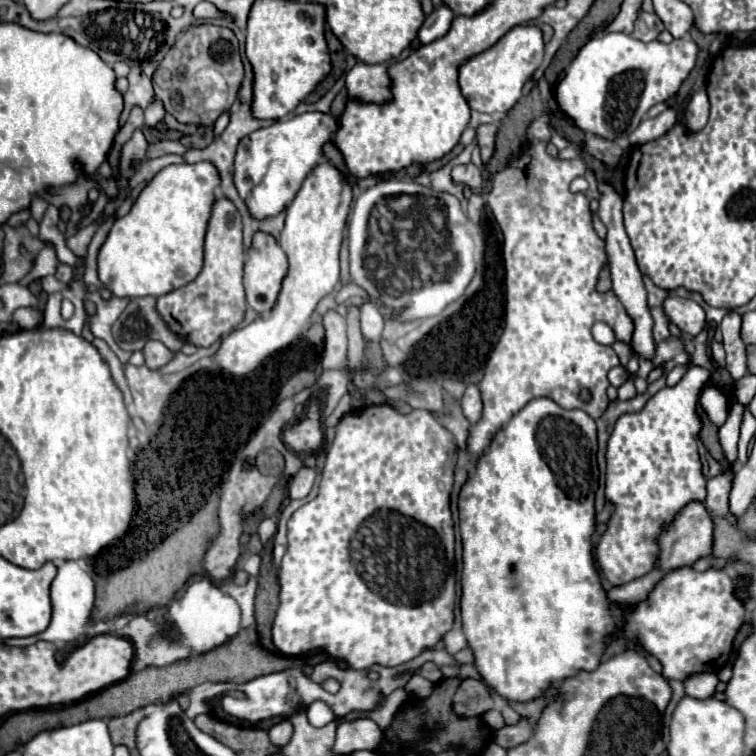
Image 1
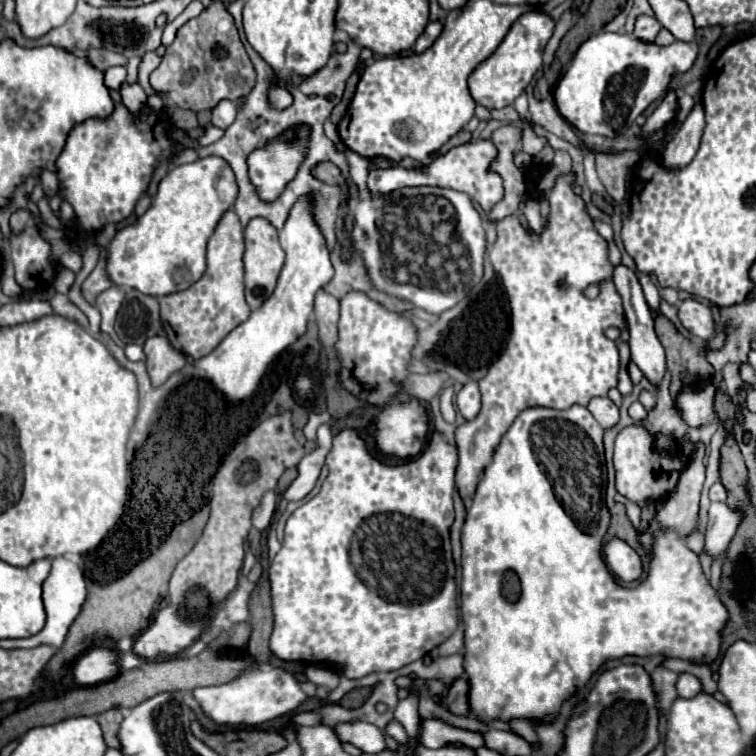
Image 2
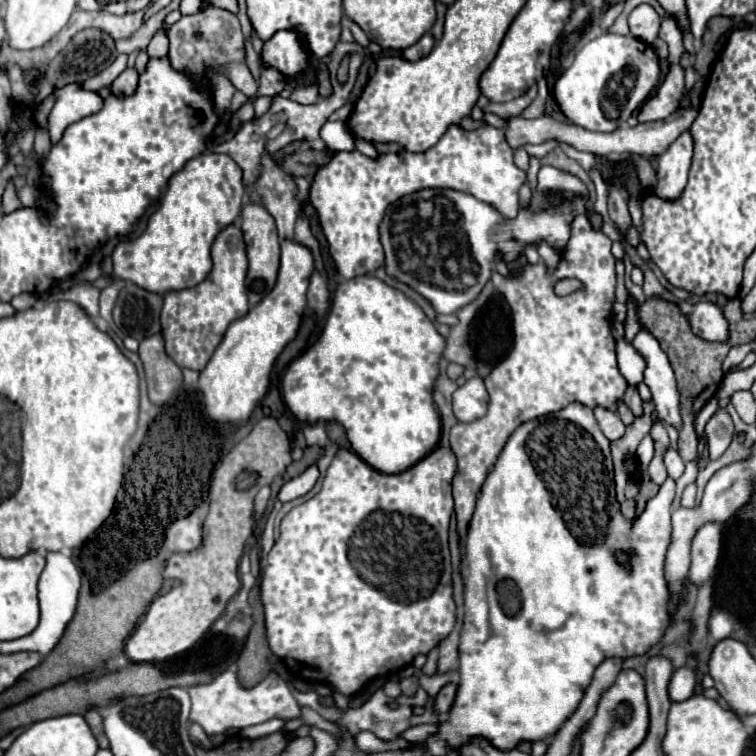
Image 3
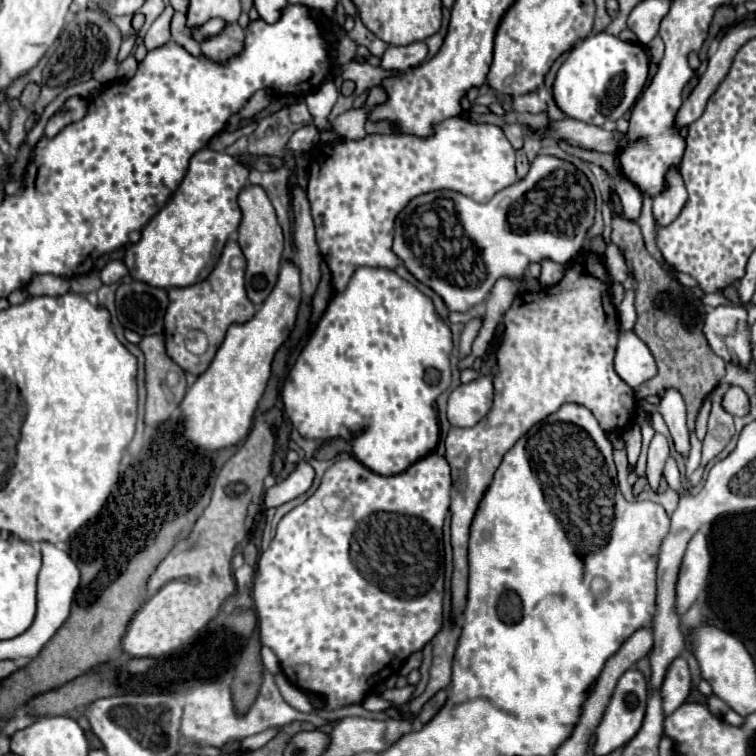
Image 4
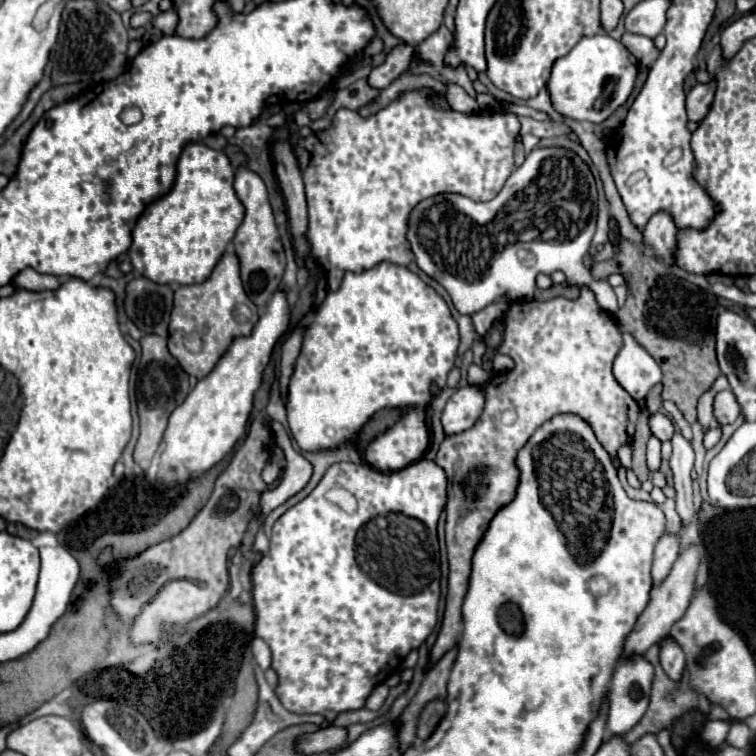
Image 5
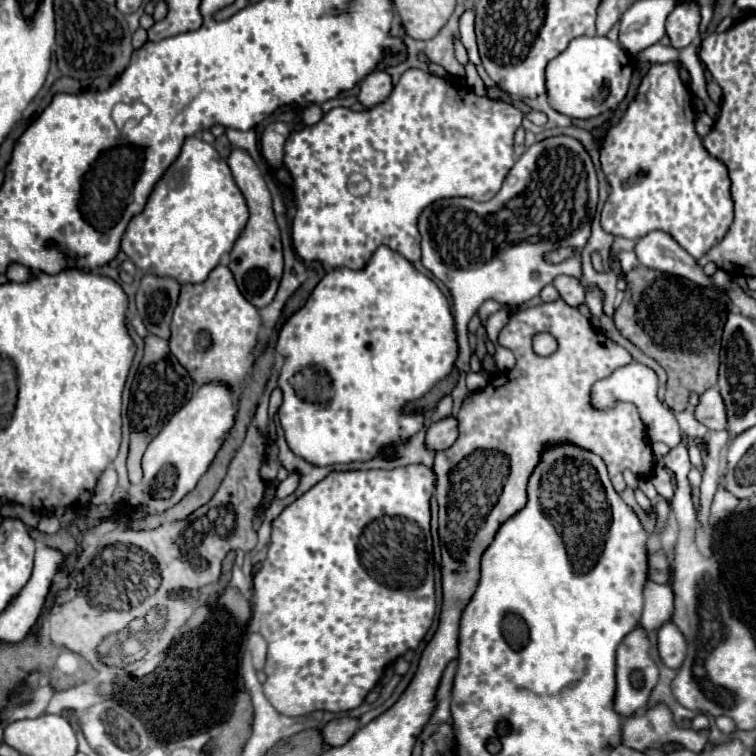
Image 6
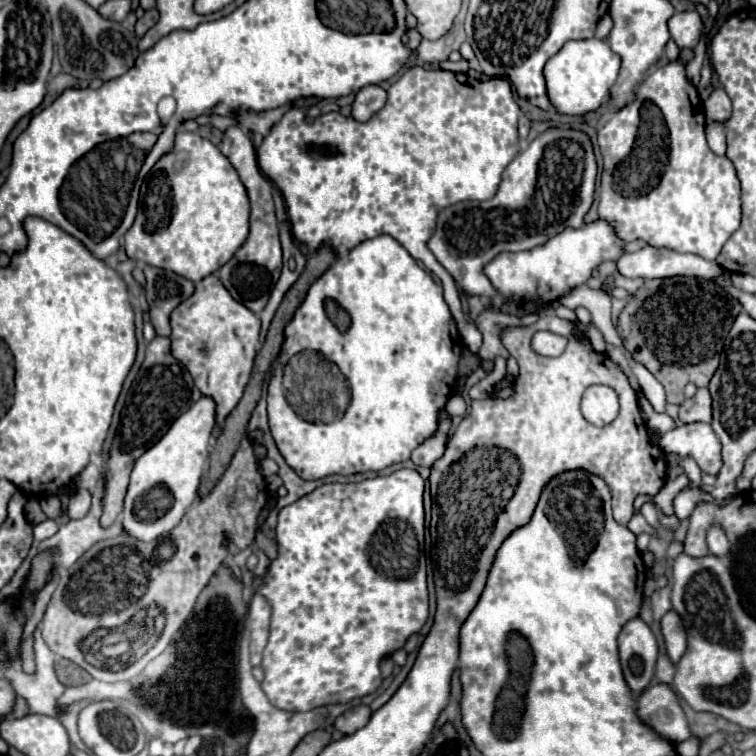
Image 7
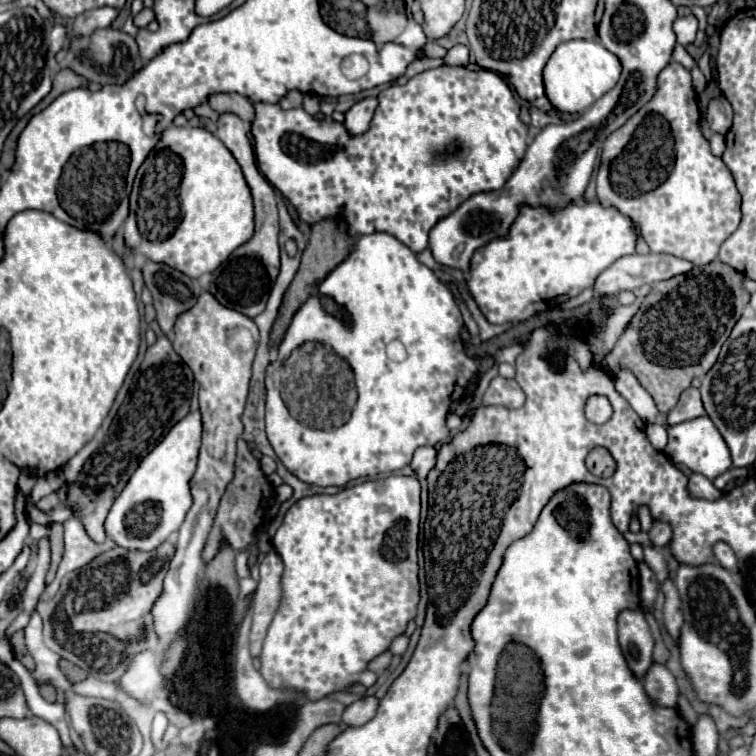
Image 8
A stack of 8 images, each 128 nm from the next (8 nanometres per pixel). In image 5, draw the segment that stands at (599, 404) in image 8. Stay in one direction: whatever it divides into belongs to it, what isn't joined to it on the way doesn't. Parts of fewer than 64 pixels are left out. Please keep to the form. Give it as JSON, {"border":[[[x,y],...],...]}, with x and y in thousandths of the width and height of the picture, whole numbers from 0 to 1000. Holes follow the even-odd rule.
{"border":[[[831,439],[823,442],[825,455],[815,471],[812,497],[820,511],[839,526],[852,529],[857,516],[873,505],[876,492],[868,476]],[[865,548],[865,550],[860,550],[860,569],[862,569],[862,574],[868,577],[868,579],[873,579],[876,585],[878,582],[886,582],[889,579],[889,574],[892,574],[892,563],[889,563],[889,558],[878,550],[878,548]]]}

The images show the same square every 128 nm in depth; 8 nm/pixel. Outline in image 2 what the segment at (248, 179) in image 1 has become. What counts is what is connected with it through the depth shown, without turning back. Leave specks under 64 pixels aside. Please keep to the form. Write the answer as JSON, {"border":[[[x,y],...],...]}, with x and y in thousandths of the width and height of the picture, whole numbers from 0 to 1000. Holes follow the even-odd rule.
{"border":[[[392,167],[392,172],[378,172],[328,204],[328,235],[347,267],[362,267],[376,254],[378,243],[392,235],[394,222],[402,214],[402,183],[407,183],[407,167]],[[392,183],[397,183],[397,188],[392,188]]]}

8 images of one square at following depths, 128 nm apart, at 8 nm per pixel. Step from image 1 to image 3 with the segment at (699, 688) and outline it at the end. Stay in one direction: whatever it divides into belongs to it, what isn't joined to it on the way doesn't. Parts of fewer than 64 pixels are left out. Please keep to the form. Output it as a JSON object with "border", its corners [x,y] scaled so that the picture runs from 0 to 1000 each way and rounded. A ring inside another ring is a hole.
{"border":[[[902,881],[899,886],[894,886],[889,892],[889,899],[884,907],[884,921],[889,929],[902,929],[918,918],[918,910],[921,910],[918,886],[913,886],[910,881]]]}

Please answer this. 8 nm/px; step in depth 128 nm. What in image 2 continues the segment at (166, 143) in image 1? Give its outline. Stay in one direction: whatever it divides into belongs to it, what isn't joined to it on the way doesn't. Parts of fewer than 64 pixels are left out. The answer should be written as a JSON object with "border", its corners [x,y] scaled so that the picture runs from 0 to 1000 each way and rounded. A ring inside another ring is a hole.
{"border":[[[276,165],[272,169],[272,177],[270,177],[270,180],[267,180],[262,185],[262,189],[265,193],[274,193],[276,190],[288,187],[295,179],[296,179],[296,172],[284,168],[282,165]]]}

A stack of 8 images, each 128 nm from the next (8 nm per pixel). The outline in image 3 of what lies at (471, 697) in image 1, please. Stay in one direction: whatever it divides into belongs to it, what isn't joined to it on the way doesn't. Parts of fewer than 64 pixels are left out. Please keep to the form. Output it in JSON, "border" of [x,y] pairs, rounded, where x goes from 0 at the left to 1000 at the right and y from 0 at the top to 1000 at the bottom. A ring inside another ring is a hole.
{"border":[[[590,905],[590,907],[579,915],[577,931],[574,931],[574,937],[577,937],[579,944],[593,944],[593,942],[595,942],[598,929],[601,929],[601,923],[603,923],[603,913],[606,913],[603,905]]]}

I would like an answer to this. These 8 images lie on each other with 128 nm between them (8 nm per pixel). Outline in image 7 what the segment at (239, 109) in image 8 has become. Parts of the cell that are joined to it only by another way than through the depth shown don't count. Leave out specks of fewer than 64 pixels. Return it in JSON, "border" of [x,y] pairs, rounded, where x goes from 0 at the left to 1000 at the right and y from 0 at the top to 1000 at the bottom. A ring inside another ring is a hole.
{"border":[[[370,140],[365,146],[352,146],[352,148],[333,148],[333,151],[320,151],[315,156],[317,167],[325,169],[328,175],[336,175],[336,177],[344,177],[344,180],[352,180],[354,172],[360,172],[360,167],[365,161],[370,161],[370,156],[376,153],[376,148],[381,146],[381,140]]]}

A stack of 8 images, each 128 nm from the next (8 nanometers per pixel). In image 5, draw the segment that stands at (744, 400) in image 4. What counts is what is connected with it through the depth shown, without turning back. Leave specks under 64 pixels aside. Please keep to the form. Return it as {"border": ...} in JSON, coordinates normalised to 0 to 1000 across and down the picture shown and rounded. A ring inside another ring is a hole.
{"border":[[[955,516],[947,521],[944,550],[955,563],[971,558],[979,550],[979,534],[974,532],[974,524],[968,521],[968,516]]]}

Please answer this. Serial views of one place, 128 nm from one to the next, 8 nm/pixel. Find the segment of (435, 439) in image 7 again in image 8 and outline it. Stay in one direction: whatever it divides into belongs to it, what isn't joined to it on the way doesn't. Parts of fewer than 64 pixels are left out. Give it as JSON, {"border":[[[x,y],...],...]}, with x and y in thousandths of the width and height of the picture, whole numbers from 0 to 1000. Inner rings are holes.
{"border":[[[556,590],[556,593],[550,593],[542,616],[545,616],[545,622],[550,624],[553,632],[561,632],[574,619],[577,601],[579,601],[579,595],[574,590]]]}

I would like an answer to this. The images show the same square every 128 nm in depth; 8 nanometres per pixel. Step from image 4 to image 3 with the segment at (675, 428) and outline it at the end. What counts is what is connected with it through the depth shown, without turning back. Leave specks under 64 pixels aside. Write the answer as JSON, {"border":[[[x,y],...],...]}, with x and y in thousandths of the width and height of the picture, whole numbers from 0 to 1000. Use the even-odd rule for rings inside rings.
{"border":[[[847,431],[847,439],[836,450],[836,458],[854,476],[852,508],[862,519],[862,529],[868,534],[873,556],[899,566],[902,556],[899,556],[899,540],[897,540],[899,532],[897,532],[894,503],[892,503],[892,492],[886,487],[886,479],[878,463],[852,431]]]}

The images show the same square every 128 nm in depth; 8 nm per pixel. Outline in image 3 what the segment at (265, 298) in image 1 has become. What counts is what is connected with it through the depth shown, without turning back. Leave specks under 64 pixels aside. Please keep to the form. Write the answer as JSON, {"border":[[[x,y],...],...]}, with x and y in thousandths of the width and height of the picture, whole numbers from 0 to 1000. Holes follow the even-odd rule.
{"border":[[[325,270],[320,278],[320,307],[323,307],[323,320],[328,331],[328,397],[331,402],[341,402],[347,392],[352,392],[360,378],[365,376],[365,362],[370,352],[370,320],[362,299],[362,288],[354,283],[354,278],[344,270]]]}

